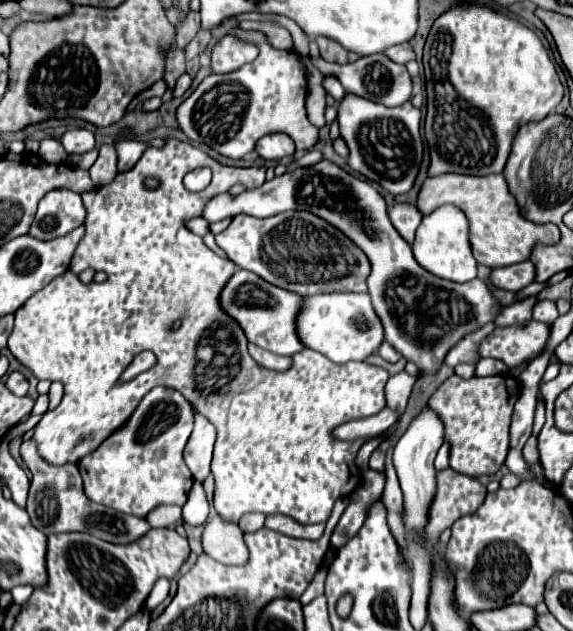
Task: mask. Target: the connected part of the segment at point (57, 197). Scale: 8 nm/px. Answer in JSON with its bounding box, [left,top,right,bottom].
[29,190,85,240]

